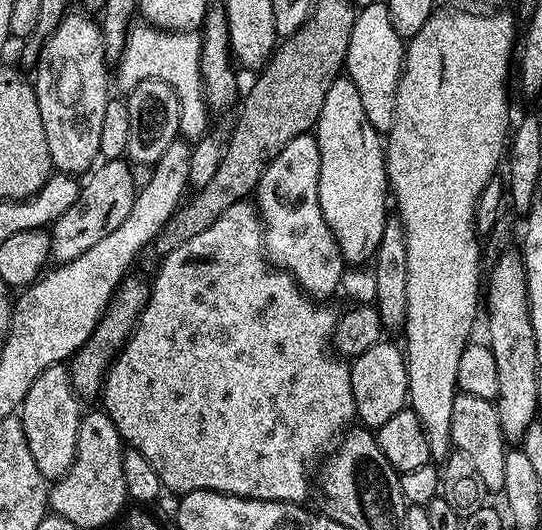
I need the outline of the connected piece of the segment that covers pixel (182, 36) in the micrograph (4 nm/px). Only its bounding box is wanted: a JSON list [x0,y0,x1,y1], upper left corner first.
[115,23,211,140]

